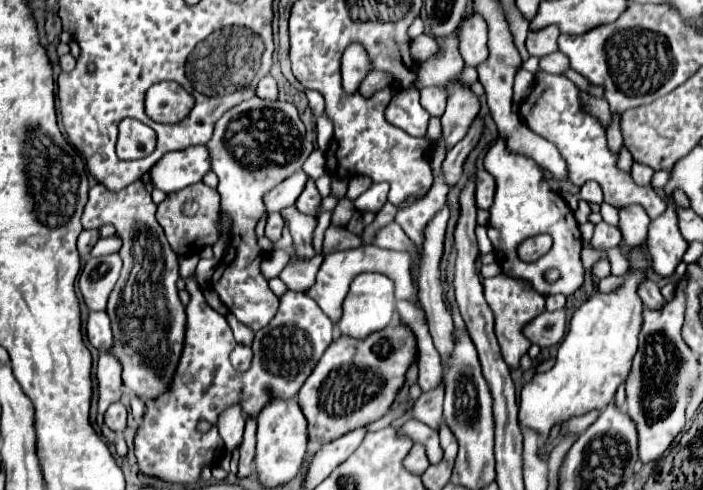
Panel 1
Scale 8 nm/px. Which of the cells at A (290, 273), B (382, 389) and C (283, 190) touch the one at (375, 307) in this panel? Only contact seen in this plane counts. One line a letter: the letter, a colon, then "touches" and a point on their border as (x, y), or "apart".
A: apart
B: touches (365, 338)
C: apart

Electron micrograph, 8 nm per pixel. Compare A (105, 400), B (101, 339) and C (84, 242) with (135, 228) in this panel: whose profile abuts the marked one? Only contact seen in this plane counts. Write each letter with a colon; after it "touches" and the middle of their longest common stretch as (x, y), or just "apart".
A: touches (121, 368)
B: touches (111, 330)
C: touches (91, 228)

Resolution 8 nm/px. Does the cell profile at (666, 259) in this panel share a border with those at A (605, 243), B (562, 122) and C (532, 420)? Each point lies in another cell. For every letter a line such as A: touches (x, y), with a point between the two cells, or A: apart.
A: apart
B: touches (661, 212)
C: touches (648, 257)

